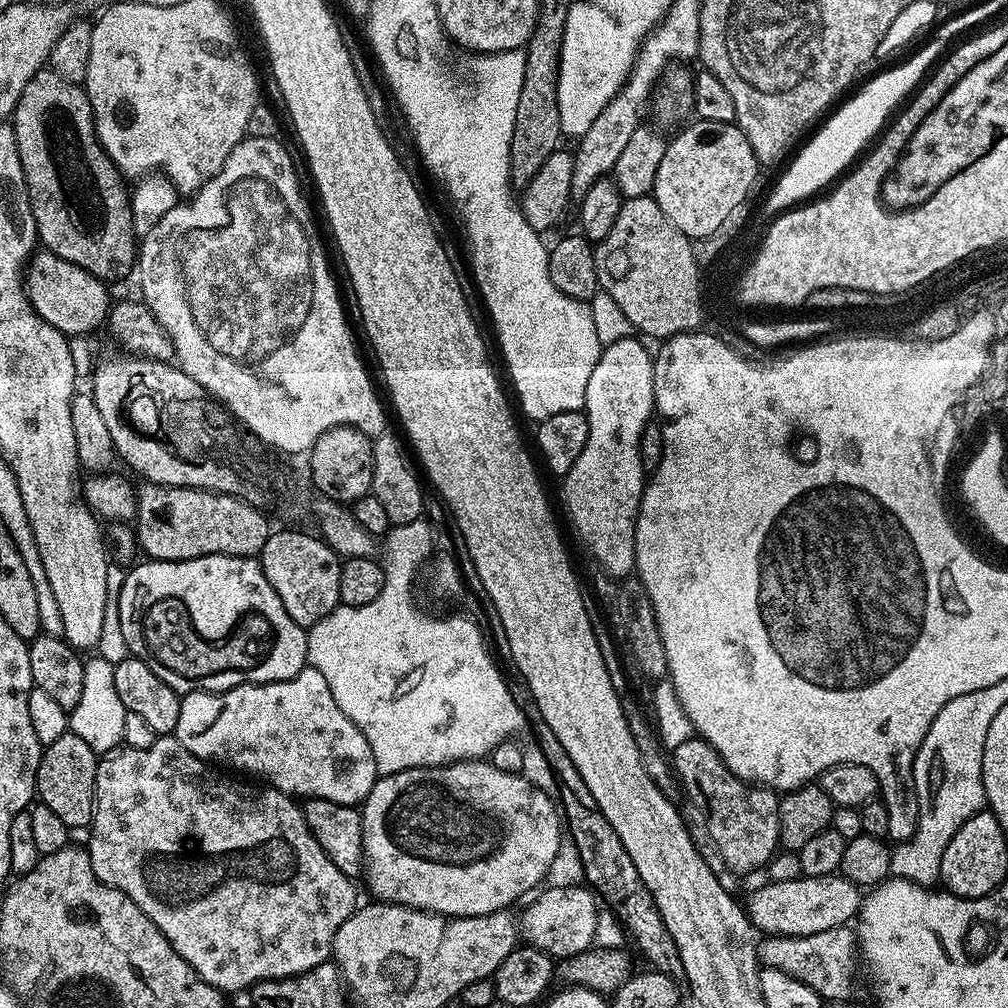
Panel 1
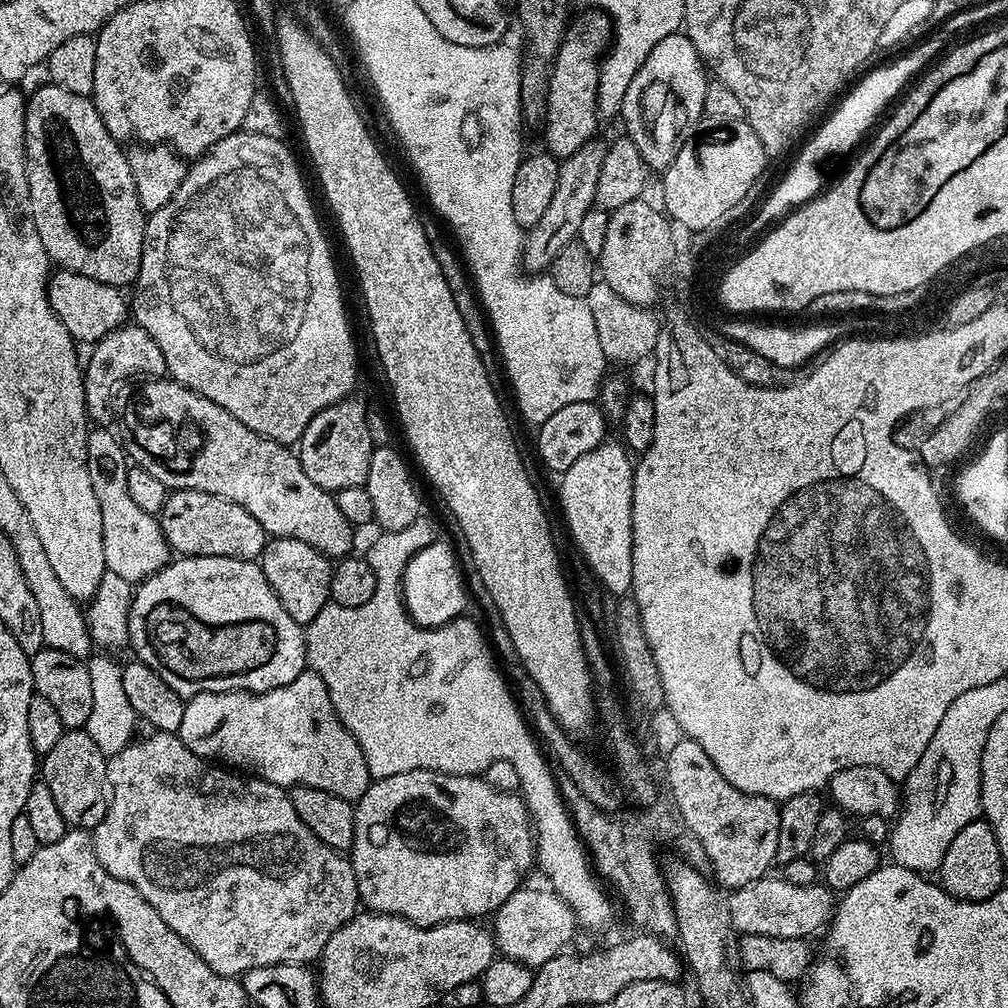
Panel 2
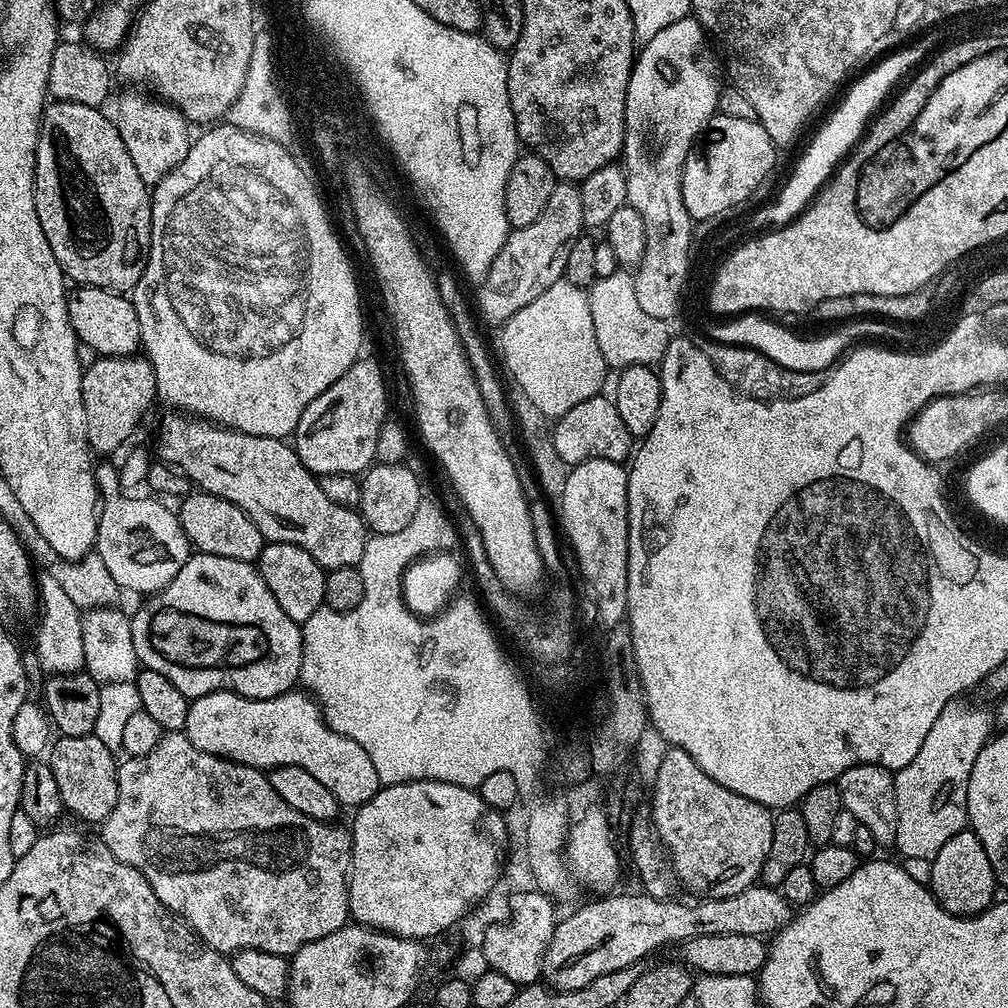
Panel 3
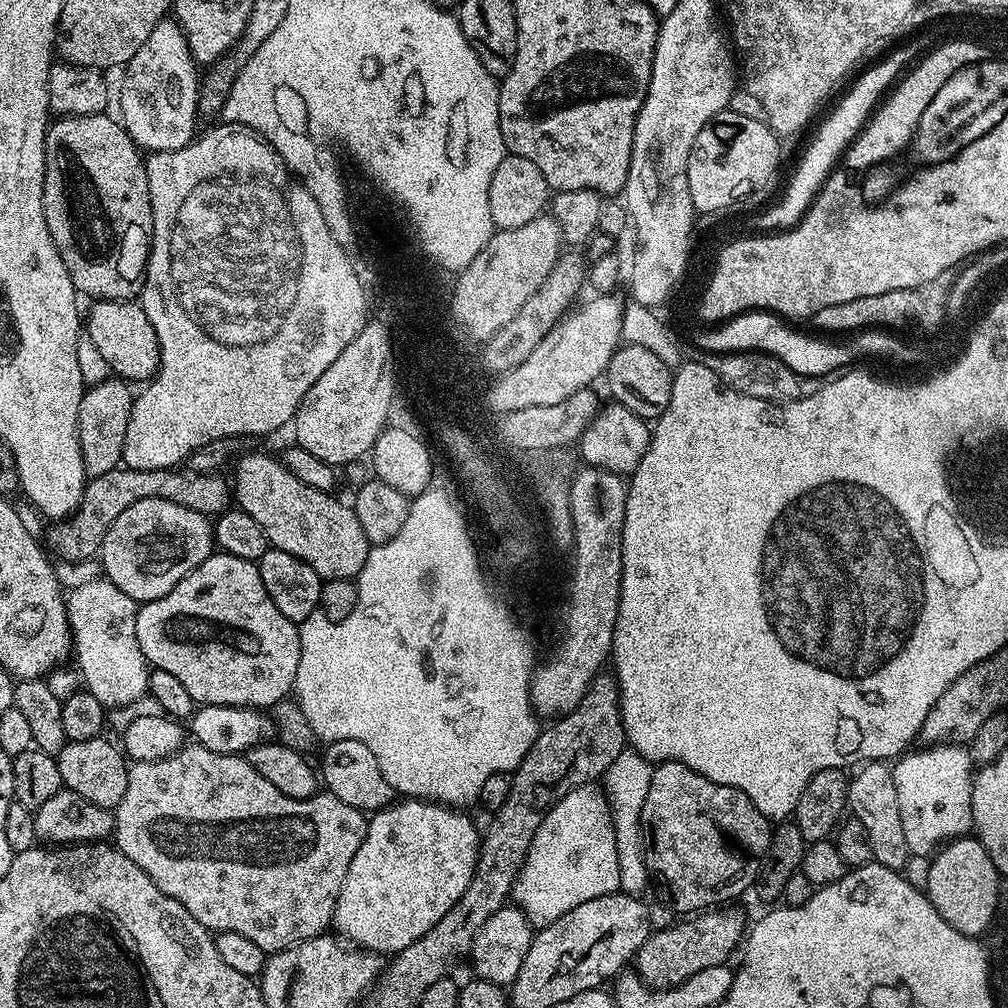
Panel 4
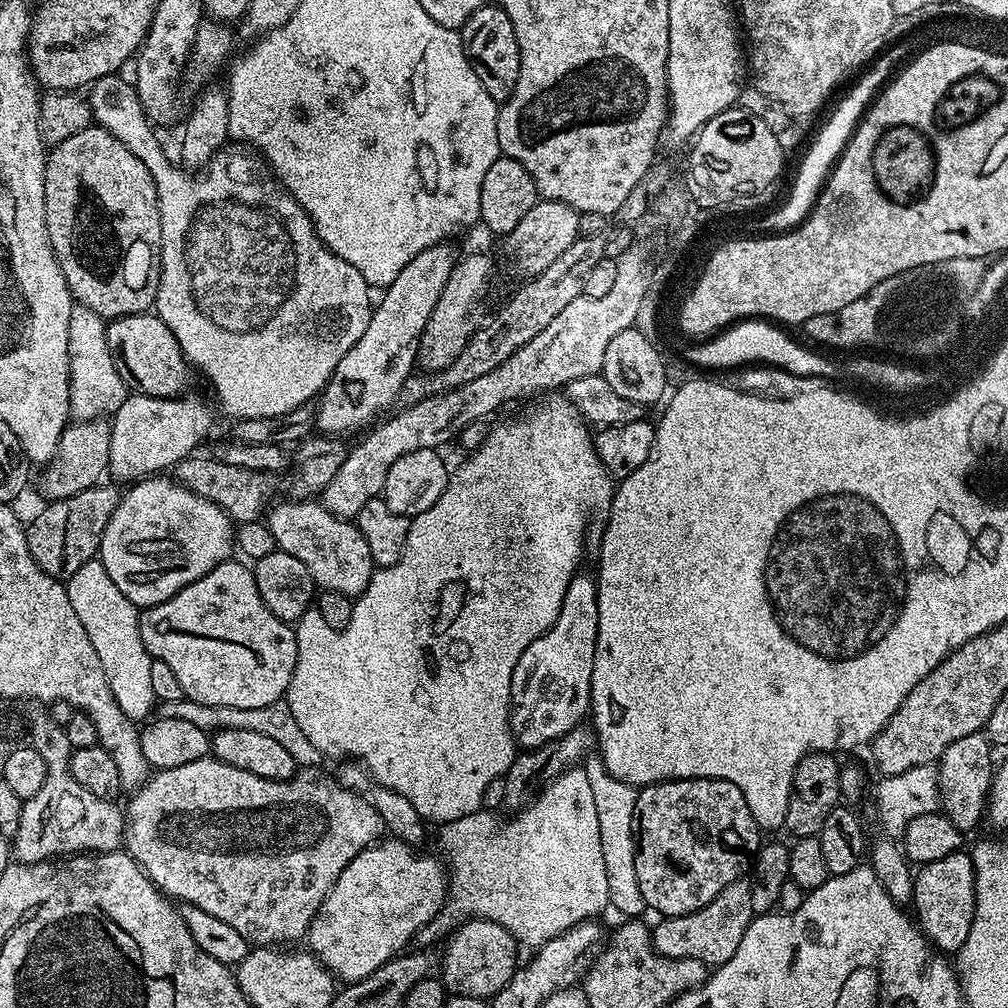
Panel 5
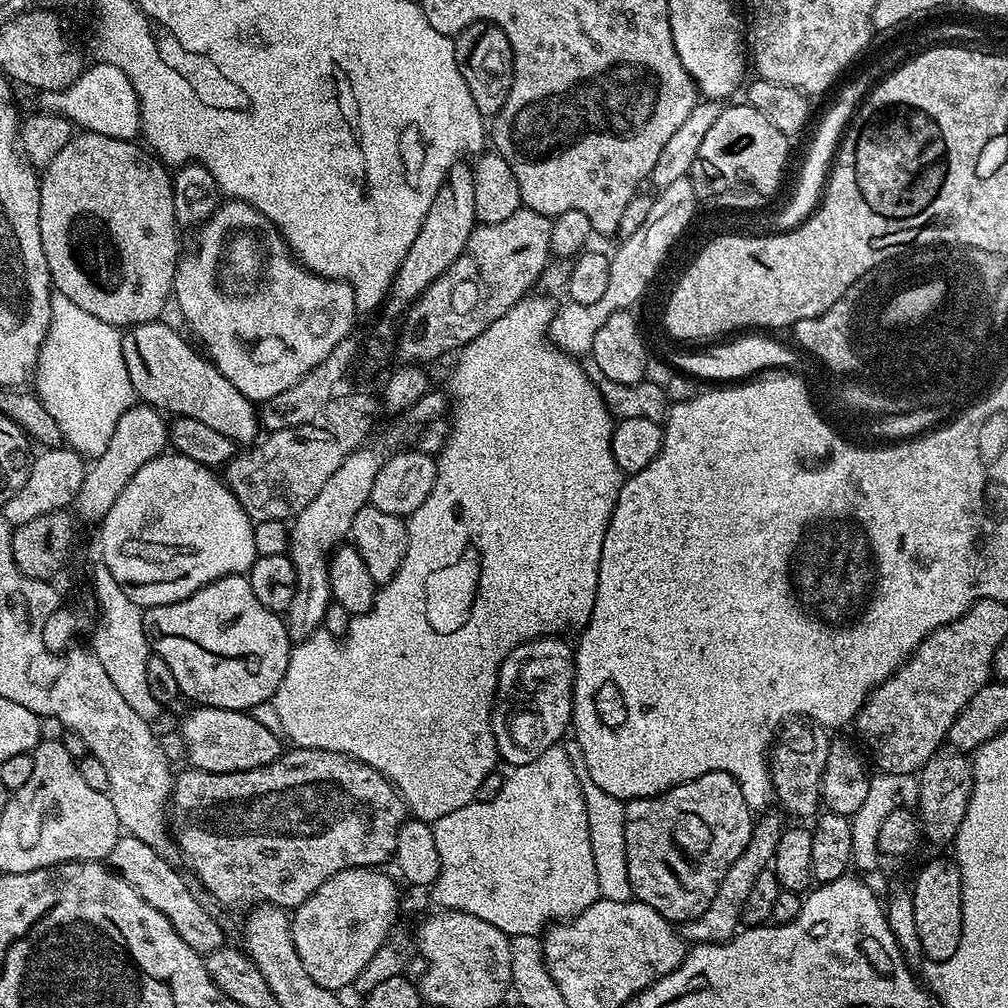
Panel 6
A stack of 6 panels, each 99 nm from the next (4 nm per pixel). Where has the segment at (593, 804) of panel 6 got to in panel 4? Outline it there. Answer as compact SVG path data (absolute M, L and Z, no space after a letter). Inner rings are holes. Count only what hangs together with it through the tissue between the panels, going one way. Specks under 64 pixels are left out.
M626 748L607 768L602 777L602 790L608 800L608 810L611 814L615 830L615 845L618 849L619 889L630 896L644 894L647 884L650 884L648 868L645 866L645 848L642 838L640 820L643 803L650 790L650 778L653 765L643 760L631 748Z

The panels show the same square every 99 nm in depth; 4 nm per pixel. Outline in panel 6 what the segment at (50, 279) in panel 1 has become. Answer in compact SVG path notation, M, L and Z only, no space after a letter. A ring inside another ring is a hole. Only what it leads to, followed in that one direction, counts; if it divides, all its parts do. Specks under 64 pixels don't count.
M163 319L151 320L149 324L139 324L124 336L126 374L130 374L130 382L134 386L137 397L157 410L172 412L173 417L198 418L198 422L206 422L206 426L218 430L218 434L226 434L226 438L233 440L237 446L251 445L262 432L257 405L250 398L246 398L246 394L242 394L242 390L238 390L238 386L234 386L230 378L222 375L207 355L199 356L184 341L182 333L175 332L170 325L164 323Z

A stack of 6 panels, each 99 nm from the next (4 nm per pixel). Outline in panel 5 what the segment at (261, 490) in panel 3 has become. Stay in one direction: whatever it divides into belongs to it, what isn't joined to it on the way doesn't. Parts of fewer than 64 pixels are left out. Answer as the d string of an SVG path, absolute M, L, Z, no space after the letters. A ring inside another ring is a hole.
M287 498L279 504L273 503L266 512L266 523L270 534L274 534L274 542L279 551L294 554L306 570L310 570L310 578L317 589L325 592L337 592L353 598L360 596L370 582L374 565L370 546L366 546L366 538L362 538L360 529L351 519L334 516L324 508L323 504L312 498Z

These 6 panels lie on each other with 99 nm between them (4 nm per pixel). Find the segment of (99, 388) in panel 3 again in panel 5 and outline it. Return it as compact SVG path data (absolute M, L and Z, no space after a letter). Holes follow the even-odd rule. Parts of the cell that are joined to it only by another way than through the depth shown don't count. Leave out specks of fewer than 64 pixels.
M107 419L76 420L69 423L60 436L56 455L48 461L40 476L40 492L45 501L70 498L87 488L95 488L105 479L110 462L112 425Z

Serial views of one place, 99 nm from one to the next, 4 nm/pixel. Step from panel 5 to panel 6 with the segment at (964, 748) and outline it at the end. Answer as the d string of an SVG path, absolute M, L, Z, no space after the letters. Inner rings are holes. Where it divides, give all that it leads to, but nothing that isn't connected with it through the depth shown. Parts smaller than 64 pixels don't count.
M944 750L931 756L918 773L920 781L920 799L918 801L918 819L923 831L928 831L932 844L936 848L944 848L953 843L958 834L958 826L962 826L962 818L966 818L966 806L972 793L972 761L959 750Z

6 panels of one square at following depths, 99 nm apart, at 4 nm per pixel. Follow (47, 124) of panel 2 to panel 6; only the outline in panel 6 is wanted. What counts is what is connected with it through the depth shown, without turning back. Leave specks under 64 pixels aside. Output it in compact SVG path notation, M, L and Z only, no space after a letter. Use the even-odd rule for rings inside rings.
M81 131L79 134L73 135L72 140L66 142L66 146L62 146L62 150L58 150L54 162L50 162L39 177L42 250L46 254L46 266L50 270L53 289L59 295L70 298L70 302L82 306L82 310L86 310L86 314L94 314L94 318L102 318L102 322L121 330L131 330L137 328L139 324L149 324L151 320L161 319L160 311L170 304L170 297L173 295L172 283L176 277L178 263L178 251L176 252L178 225L174 214L172 176L169 169L151 151L145 150L143 147L140 149L138 145L139 143L131 140L106 138L106 134Z

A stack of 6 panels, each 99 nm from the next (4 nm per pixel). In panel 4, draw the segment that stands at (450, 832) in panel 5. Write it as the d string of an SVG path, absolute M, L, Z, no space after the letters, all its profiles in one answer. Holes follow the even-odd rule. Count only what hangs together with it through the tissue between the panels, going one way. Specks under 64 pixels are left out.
M595 783L583 784L570 790L557 804L549 807L534 834L532 845L528 847L528 856L512 886L511 899L518 905L529 924L543 926L562 918L562 914L574 910L574 906L590 902L590 898L613 895L619 887L618 849L615 845L615 830L608 810L608 800Z

